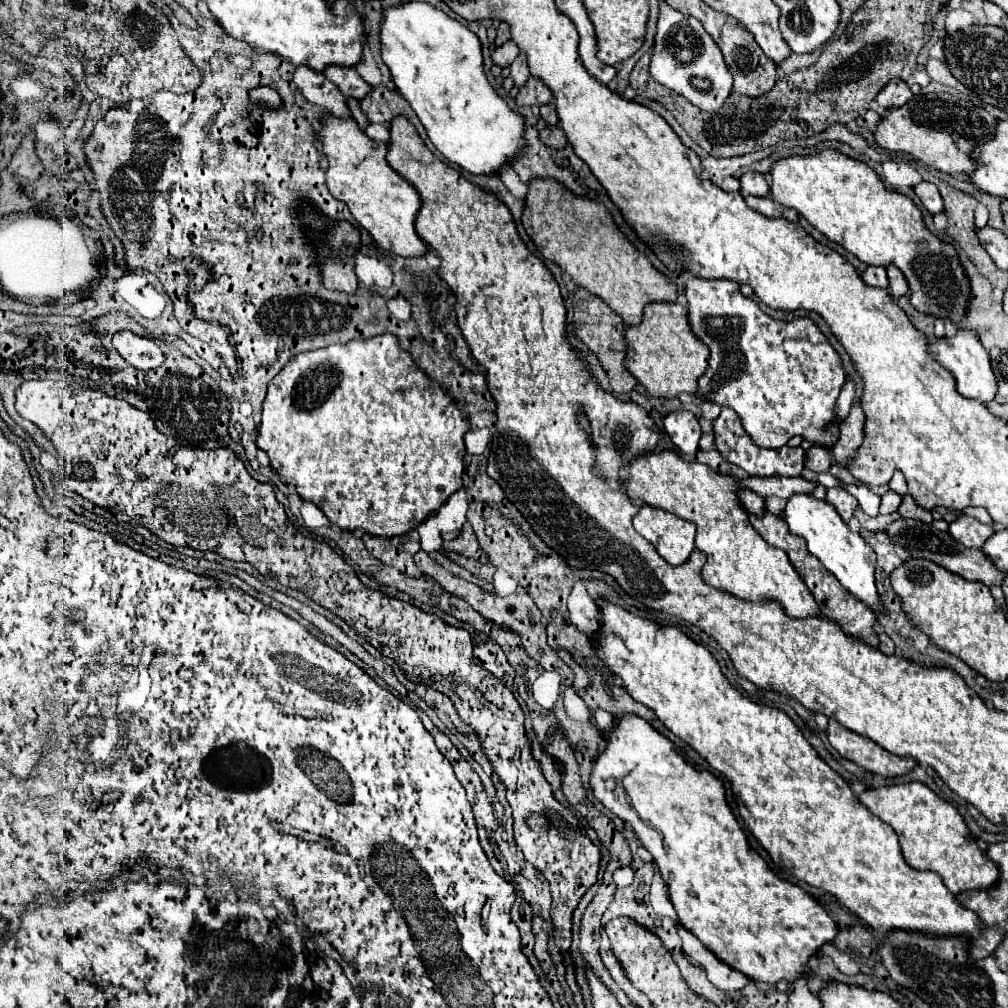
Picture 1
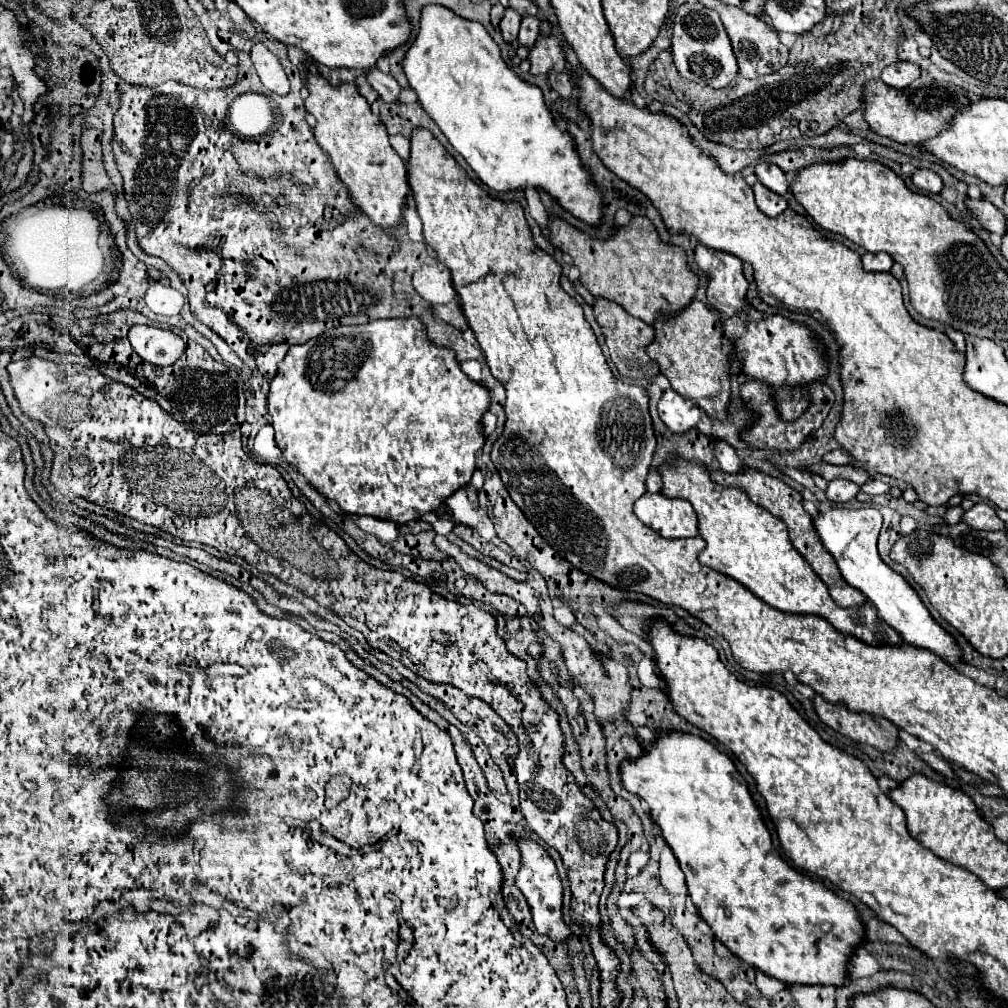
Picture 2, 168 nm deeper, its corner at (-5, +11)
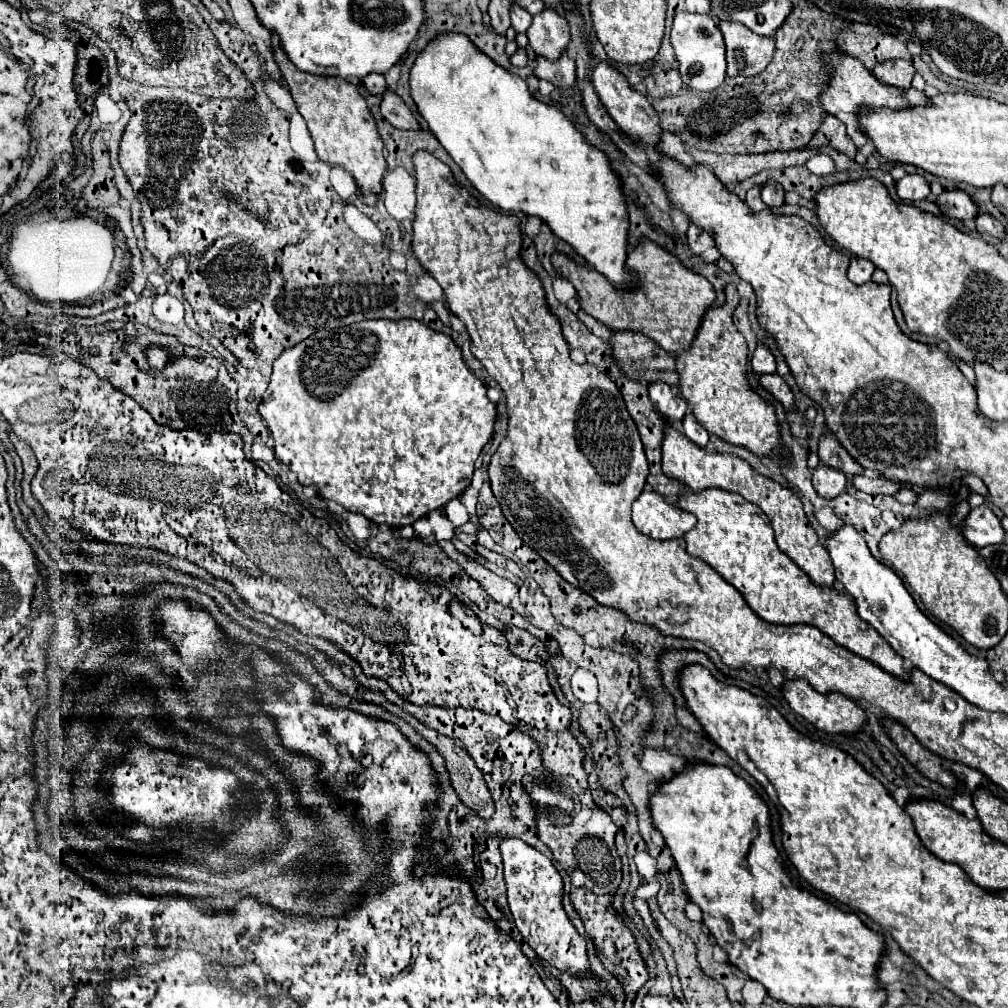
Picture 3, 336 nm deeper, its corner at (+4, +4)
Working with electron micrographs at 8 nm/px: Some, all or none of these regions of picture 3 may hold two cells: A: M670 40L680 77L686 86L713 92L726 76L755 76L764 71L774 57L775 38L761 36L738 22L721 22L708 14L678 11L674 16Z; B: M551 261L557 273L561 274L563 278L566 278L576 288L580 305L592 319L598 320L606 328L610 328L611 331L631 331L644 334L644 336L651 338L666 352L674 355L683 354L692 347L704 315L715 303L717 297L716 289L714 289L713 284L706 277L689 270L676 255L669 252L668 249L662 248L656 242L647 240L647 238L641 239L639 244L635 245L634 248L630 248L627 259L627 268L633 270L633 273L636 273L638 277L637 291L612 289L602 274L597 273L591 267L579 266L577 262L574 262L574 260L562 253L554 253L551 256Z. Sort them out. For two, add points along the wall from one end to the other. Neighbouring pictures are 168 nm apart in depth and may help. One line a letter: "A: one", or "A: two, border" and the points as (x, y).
A: two, border (719, 21), (718, 25), (724, 43), (725, 71), (727, 75)
B: one

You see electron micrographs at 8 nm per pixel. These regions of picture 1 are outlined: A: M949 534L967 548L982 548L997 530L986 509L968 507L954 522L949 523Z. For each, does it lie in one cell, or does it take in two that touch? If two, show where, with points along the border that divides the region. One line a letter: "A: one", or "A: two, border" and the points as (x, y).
A: two, border (961, 514), (970, 515), (983, 523), (995, 526)

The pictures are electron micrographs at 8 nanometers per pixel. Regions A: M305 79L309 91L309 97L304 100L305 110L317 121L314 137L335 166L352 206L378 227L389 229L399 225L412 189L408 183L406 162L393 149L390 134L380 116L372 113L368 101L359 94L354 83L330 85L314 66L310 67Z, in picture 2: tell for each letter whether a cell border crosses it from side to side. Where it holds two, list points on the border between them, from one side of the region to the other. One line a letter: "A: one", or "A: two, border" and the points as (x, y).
A: one

